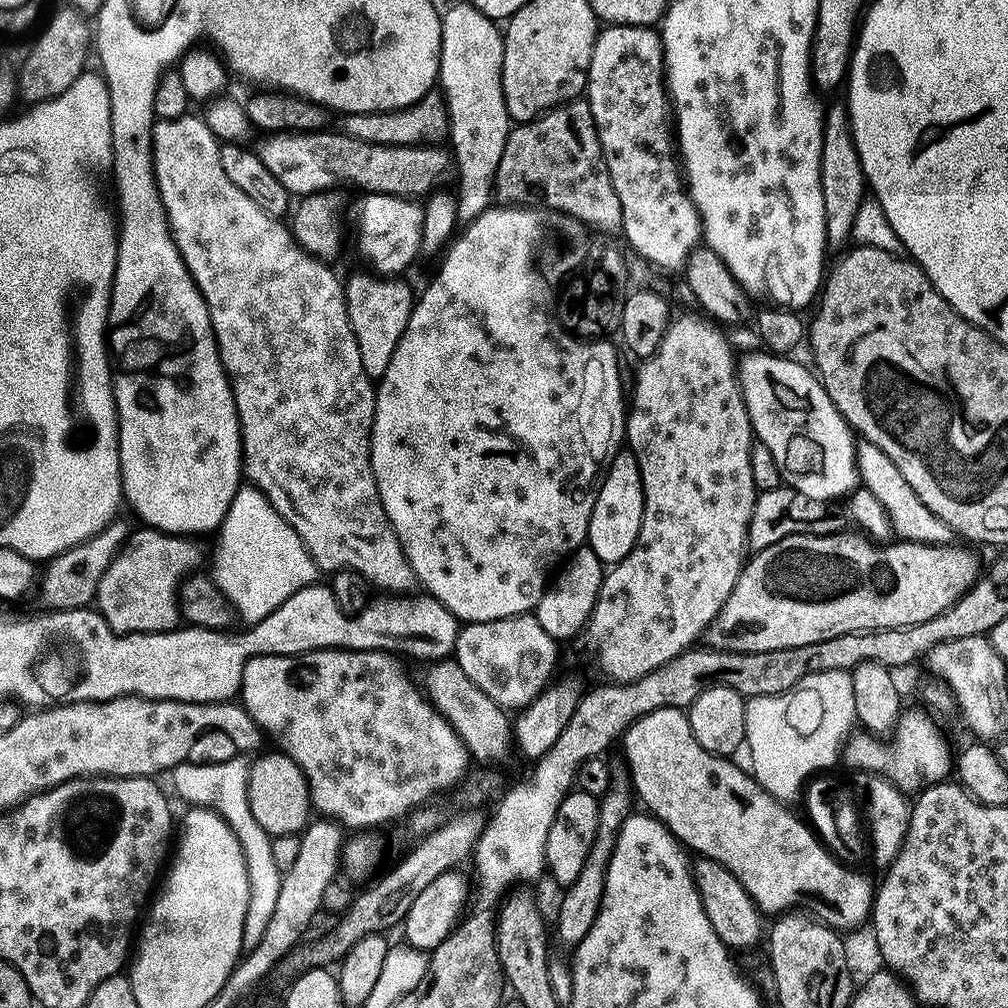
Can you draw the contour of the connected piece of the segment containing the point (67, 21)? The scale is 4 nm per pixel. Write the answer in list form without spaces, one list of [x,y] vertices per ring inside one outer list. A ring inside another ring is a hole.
[[[71,6],[58,9],[49,18],[44,33],[29,50],[24,65],[18,68],[18,96],[25,100],[25,105],[45,104],[76,86],[76,80],[86,70],[85,62],[92,46],[92,32],[85,20],[85,13]]]

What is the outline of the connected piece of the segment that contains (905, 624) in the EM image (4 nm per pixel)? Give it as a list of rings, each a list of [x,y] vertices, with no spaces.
[[[816,532],[790,534],[786,538],[782,538],[782,542],[774,542],[774,546],[759,549],[755,553],[756,572],[751,572],[751,570],[741,572],[734,590],[730,590],[730,598],[726,598],[722,610],[707,630],[707,647],[718,648],[722,652],[765,652],[766,650],[782,650],[790,646],[810,646],[810,642],[822,642],[826,638],[838,638],[838,634],[874,632],[881,628],[908,628],[911,624],[926,622],[930,618],[942,614],[950,606],[954,606],[954,602],[962,599],[968,593],[968,589],[982,575],[980,560],[971,552],[971,550],[973,551],[971,547],[968,547],[969,549],[955,548],[956,544],[952,542],[948,544],[888,542],[881,546],[867,535],[852,532],[828,532],[825,536],[820,536],[821,534]]]

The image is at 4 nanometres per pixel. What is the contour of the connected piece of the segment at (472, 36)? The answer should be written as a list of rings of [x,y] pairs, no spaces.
[[[470,2],[452,4],[443,9],[440,22],[440,75],[439,87],[444,93],[444,103],[448,107],[449,135],[452,142],[452,158],[458,168],[460,178],[456,186],[458,222],[466,225],[478,217],[491,205],[498,163],[505,150],[506,138],[512,129],[512,121],[507,111],[502,90],[502,58],[504,57],[504,37],[497,21],[482,14]]]

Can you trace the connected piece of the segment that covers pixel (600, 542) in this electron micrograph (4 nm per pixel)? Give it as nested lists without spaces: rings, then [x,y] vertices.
[[[621,450],[616,453],[610,467],[603,473],[596,490],[594,510],[590,514],[586,544],[594,550],[594,554],[598,554],[601,564],[614,565],[626,558],[626,554],[630,554],[638,538],[638,530],[642,526],[643,509],[644,491],[638,462],[631,450]]]

